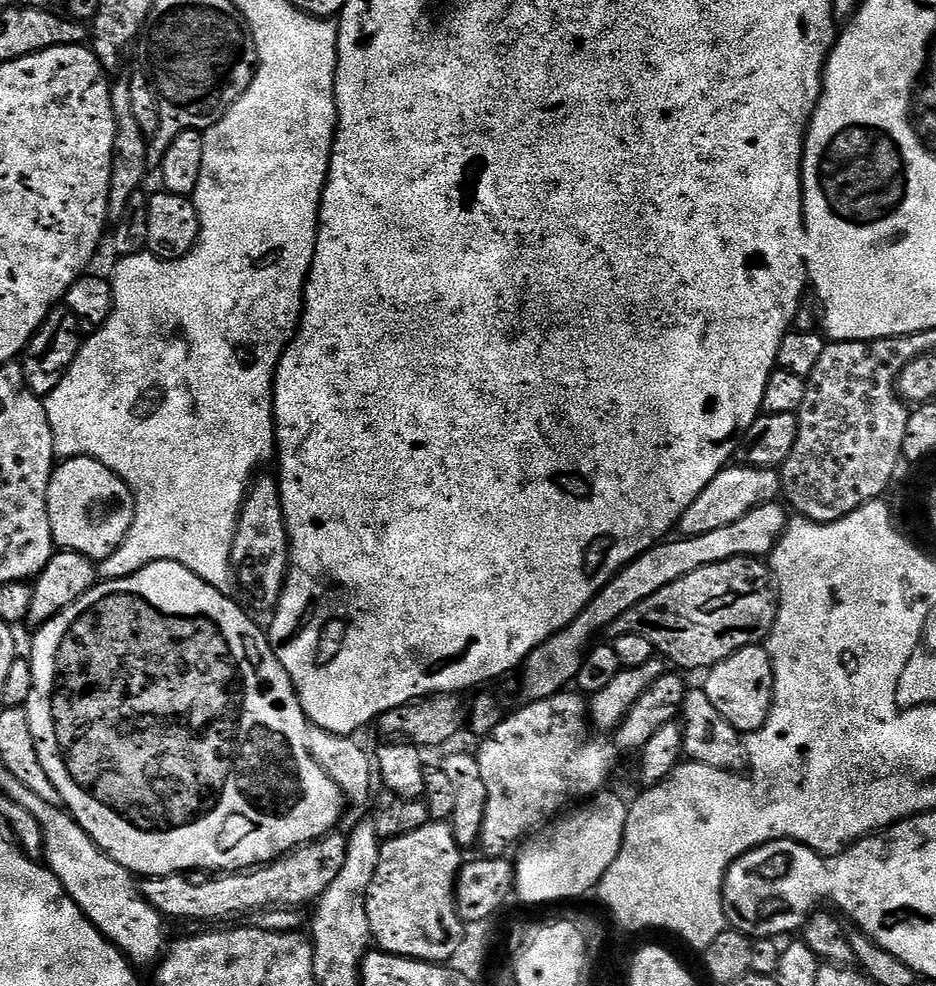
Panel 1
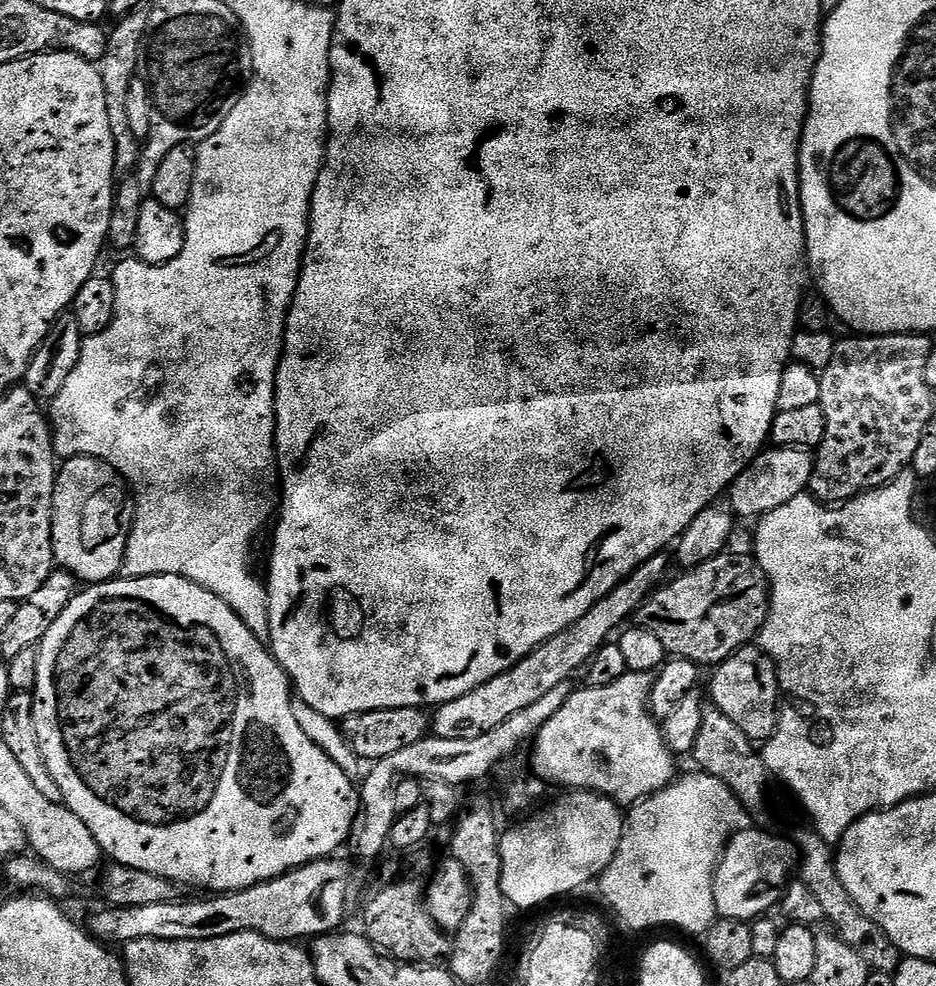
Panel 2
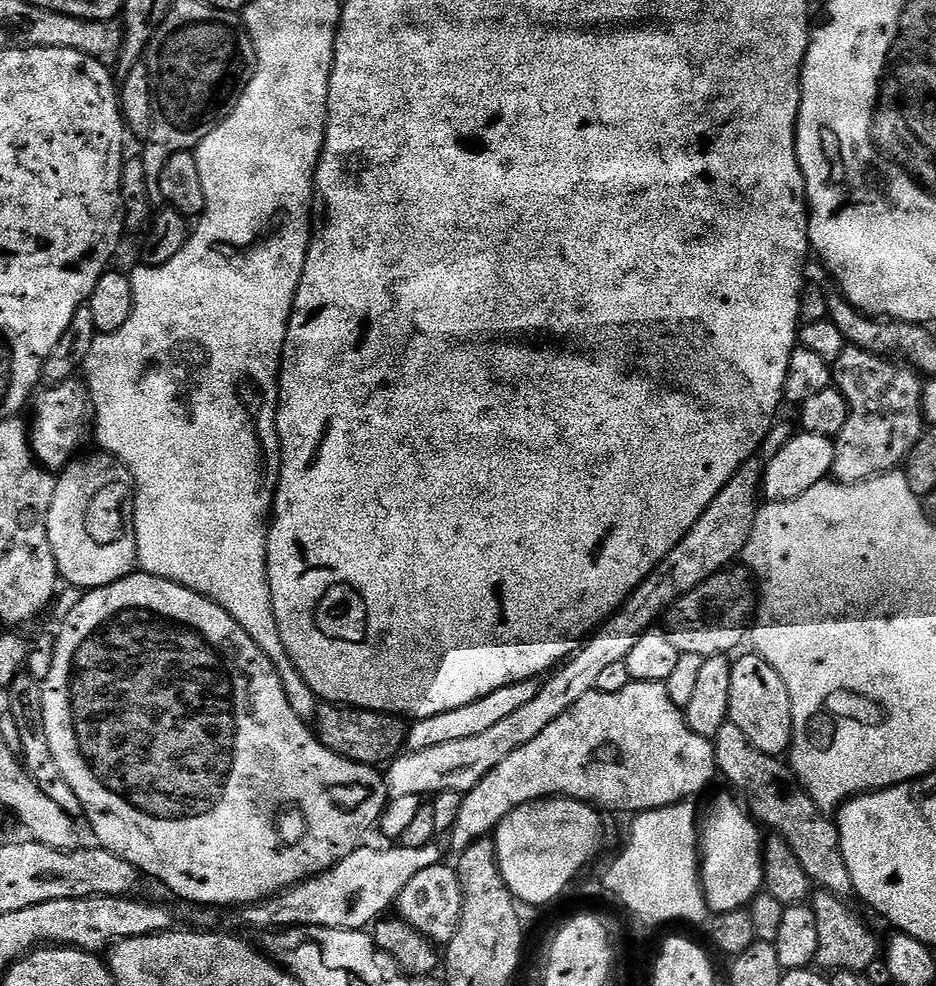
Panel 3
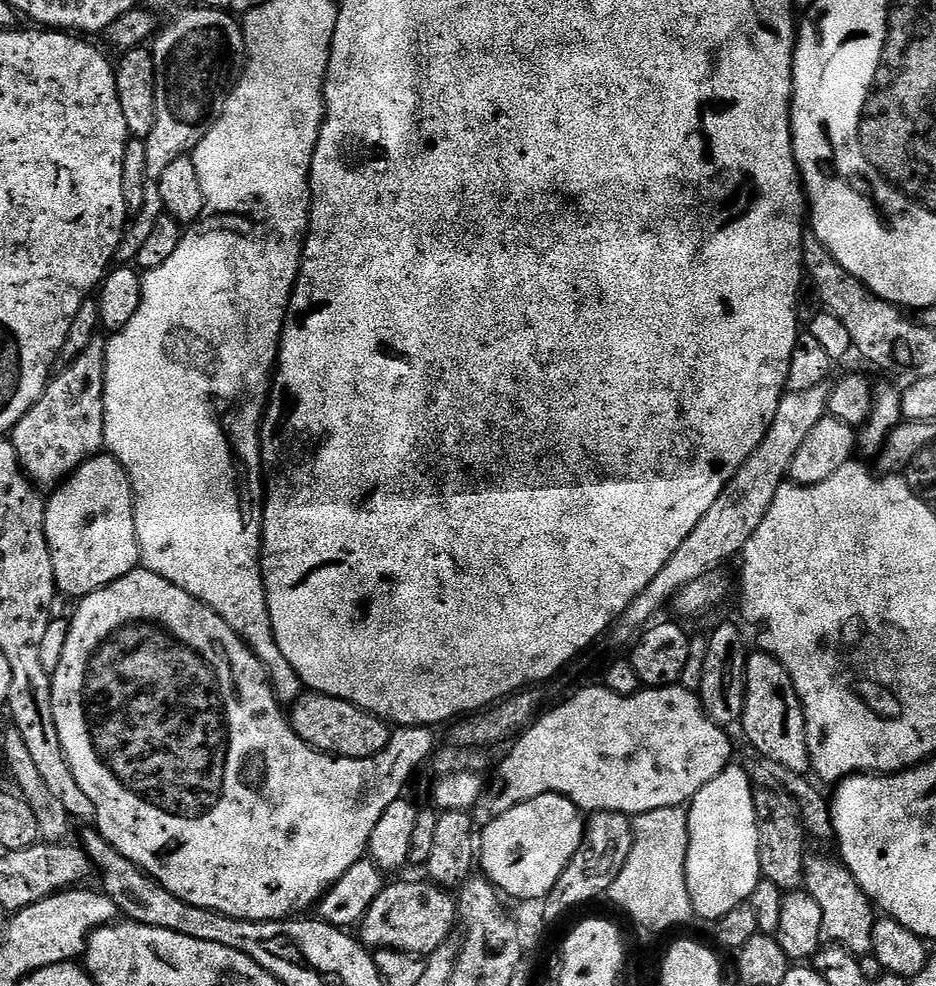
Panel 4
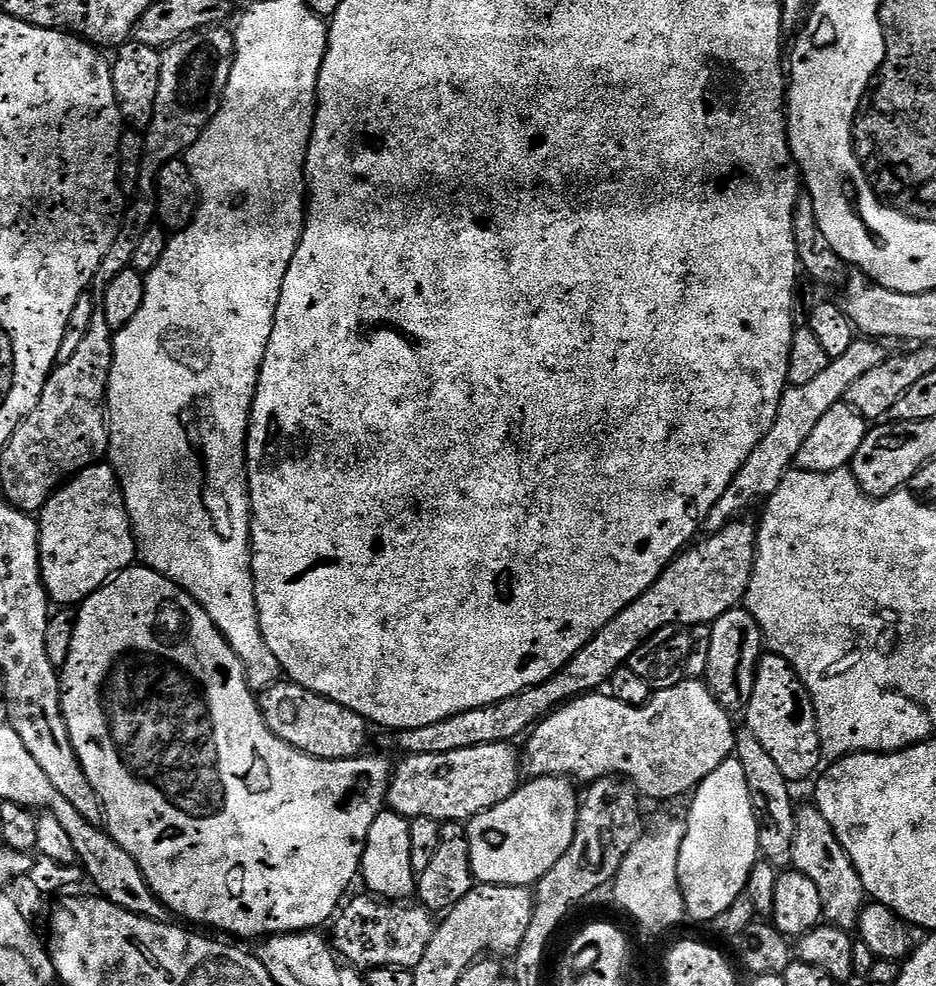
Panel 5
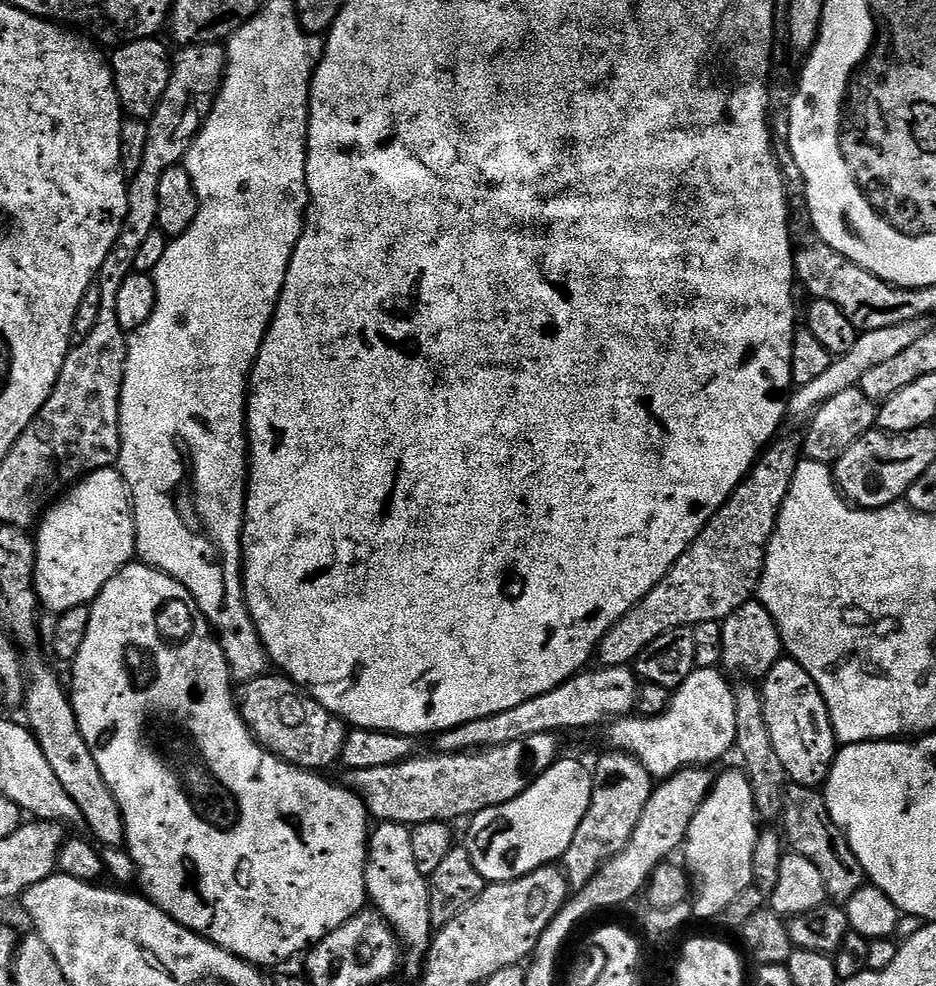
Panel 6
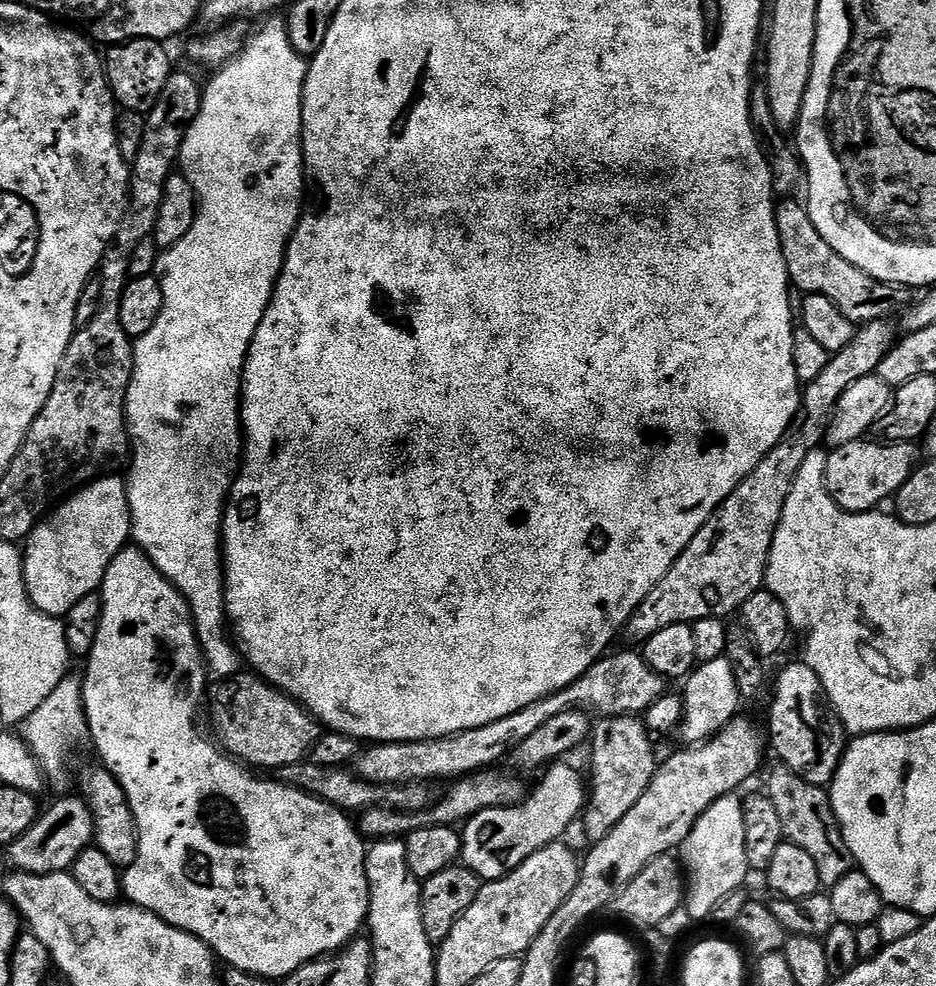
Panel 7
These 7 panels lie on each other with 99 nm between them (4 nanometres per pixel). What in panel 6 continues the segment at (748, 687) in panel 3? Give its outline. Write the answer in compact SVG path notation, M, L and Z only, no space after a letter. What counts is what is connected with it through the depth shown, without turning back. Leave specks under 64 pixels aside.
M782 658L762 681L762 695L764 698L764 717L766 730L770 730L770 742L774 742L774 751L786 770L792 784L801 784L803 788L819 789L828 779L832 763L836 760L838 741L834 734L834 726L830 722L830 714L814 678L802 670L802 666L791 658Z

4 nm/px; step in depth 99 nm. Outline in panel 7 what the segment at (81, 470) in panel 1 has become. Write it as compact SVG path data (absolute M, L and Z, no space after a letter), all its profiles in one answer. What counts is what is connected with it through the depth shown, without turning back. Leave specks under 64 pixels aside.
M119 475L101 476L71 493L41 519L22 548L24 581L34 606L47 616L67 617L75 604L103 585L110 562L129 543L131 535L128 485Z

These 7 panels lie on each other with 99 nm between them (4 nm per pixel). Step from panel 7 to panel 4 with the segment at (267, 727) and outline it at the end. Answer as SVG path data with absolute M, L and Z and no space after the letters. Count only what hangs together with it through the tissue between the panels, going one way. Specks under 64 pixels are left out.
M311 690L305 691L290 705L290 723L293 730L302 738L302 742L306 742L311 748L318 752L327 752L329 756L345 756L351 760L377 756L379 752L386 750L393 733L393 729L379 716L370 714L345 700Z

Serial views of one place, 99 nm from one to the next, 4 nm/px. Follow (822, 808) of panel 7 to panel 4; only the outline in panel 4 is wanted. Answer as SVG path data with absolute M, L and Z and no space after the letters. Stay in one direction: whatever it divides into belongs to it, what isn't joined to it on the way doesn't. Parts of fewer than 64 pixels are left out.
M809 855L804 861L803 887L822 909L824 940L830 944L840 944L858 958L869 955L872 950L872 931L878 916L872 899L864 893L862 886L858 886L851 870L839 859Z

